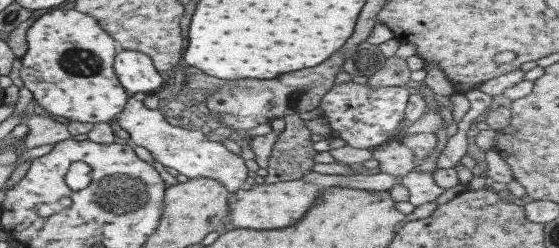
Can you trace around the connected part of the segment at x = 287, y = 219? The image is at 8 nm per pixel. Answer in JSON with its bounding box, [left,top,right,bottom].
[227,179,322,230]

